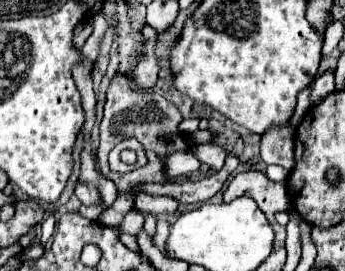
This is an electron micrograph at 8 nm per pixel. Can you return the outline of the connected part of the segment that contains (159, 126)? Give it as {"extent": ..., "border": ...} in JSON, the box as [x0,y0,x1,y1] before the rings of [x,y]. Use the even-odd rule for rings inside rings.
{"extent":[97,68,193,226],"border":[[[133,68],[129,70],[129,74],[115,74],[115,78],[111,80],[109,90],[107,90],[105,114],[103,114],[103,122],[99,126],[101,136],[99,136],[99,148],[97,148],[97,162],[99,162],[99,172],[105,178],[115,182],[115,186],[119,190],[119,198],[99,215],[98,219],[101,224],[119,226],[133,206],[133,198],[125,196],[125,190],[133,188],[139,182],[167,182],[169,180],[165,174],[167,158],[175,152],[193,150],[191,138],[179,130],[181,122],[183,122],[183,114],[179,112],[179,108],[175,104],[161,98],[151,88],[137,88],[133,84]],[[125,138],[137,138],[143,146],[147,146],[149,164],[145,168],[135,170],[133,174],[113,174],[107,164],[107,154],[111,152],[111,148],[115,148],[115,144],[119,144]],[[173,142],[175,142],[175,148],[169,148]]]}

